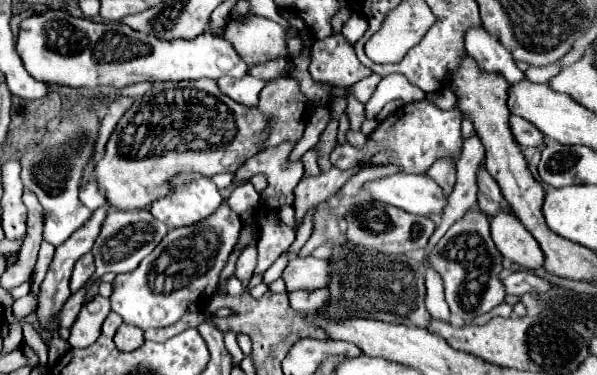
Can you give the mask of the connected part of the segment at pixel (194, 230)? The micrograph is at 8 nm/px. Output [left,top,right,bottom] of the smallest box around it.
[110,201,240,331]

